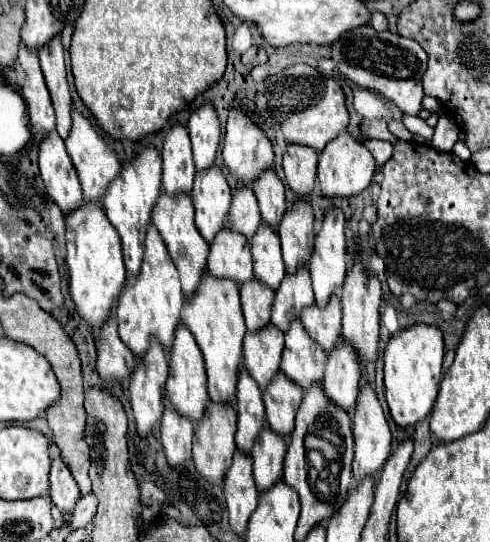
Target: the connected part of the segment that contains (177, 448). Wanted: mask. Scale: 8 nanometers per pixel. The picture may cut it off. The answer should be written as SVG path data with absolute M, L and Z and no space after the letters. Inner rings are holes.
M171 405L165 407L161 423L161 443L165 449L165 459L171 467L179 469L191 461L193 425L189 419L179 417Z

